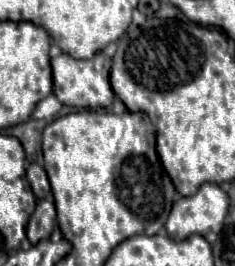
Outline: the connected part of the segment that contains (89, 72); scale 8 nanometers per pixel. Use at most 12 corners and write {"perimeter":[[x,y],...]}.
{"perimeter":[[52,58],[54,94],[66,106],[108,108],[110,58]]}

